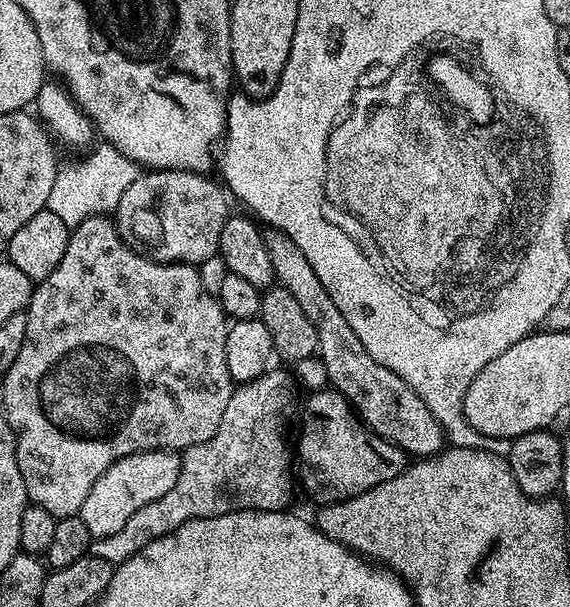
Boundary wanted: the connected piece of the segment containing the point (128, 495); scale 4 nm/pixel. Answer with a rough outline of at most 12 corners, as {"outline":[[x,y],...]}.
{"outline":[[142,450],[89,488],[78,517],[113,536],[177,484],[182,457]]}

